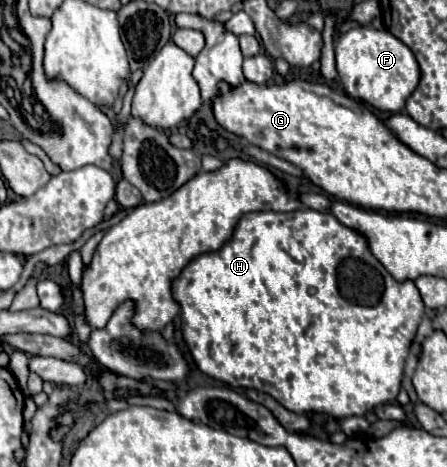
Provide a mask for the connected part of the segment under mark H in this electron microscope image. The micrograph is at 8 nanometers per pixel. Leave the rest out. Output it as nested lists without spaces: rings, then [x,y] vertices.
[[[307,207],[297,209],[295,213],[275,213],[275,211],[259,211],[259,213],[247,213],[241,217],[239,225],[235,227],[233,237],[229,243],[223,245],[221,251],[205,253],[197,259],[193,259],[181,273],[181,277],[173,285],[173,295],[181,303],[181,321],[183,321],[183,337],[189,345],[189,351],[197,363],[197,367],[211,375],[213,379],[219,379],[231,387],[253,387],[257,391],[265,391],[271,397],[279,401],[291,401],[281,403],[285,409],[295,413],[327,413],[331,417],[351,417],[351,415],[365,415],[375,405],[393,403],[397,399],[401,377],[403,377],[403,365],[405,357],[409,355],[409,345],[415,339],[417,327],[423,317],[423,301],[413,281],[395,281],[387,269],[373,257],[367,239],[357,233],[355,229],[345,227],[337,221],[331,213],[313,211]]]

